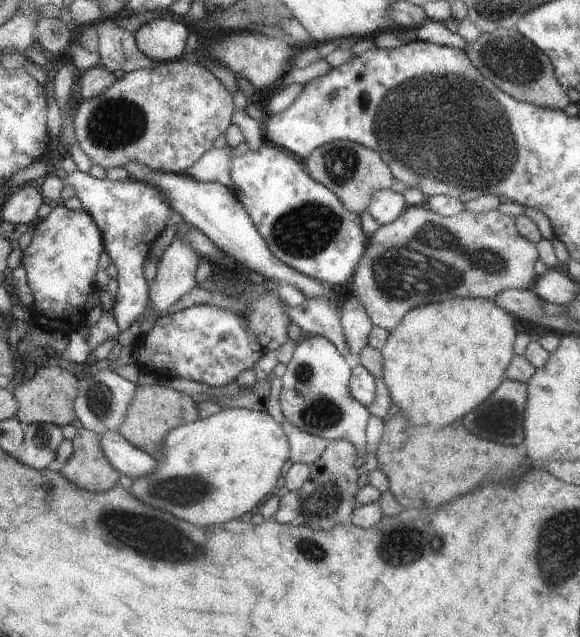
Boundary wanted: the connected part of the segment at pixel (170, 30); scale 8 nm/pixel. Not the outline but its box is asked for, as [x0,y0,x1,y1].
[133,16,189,63]

